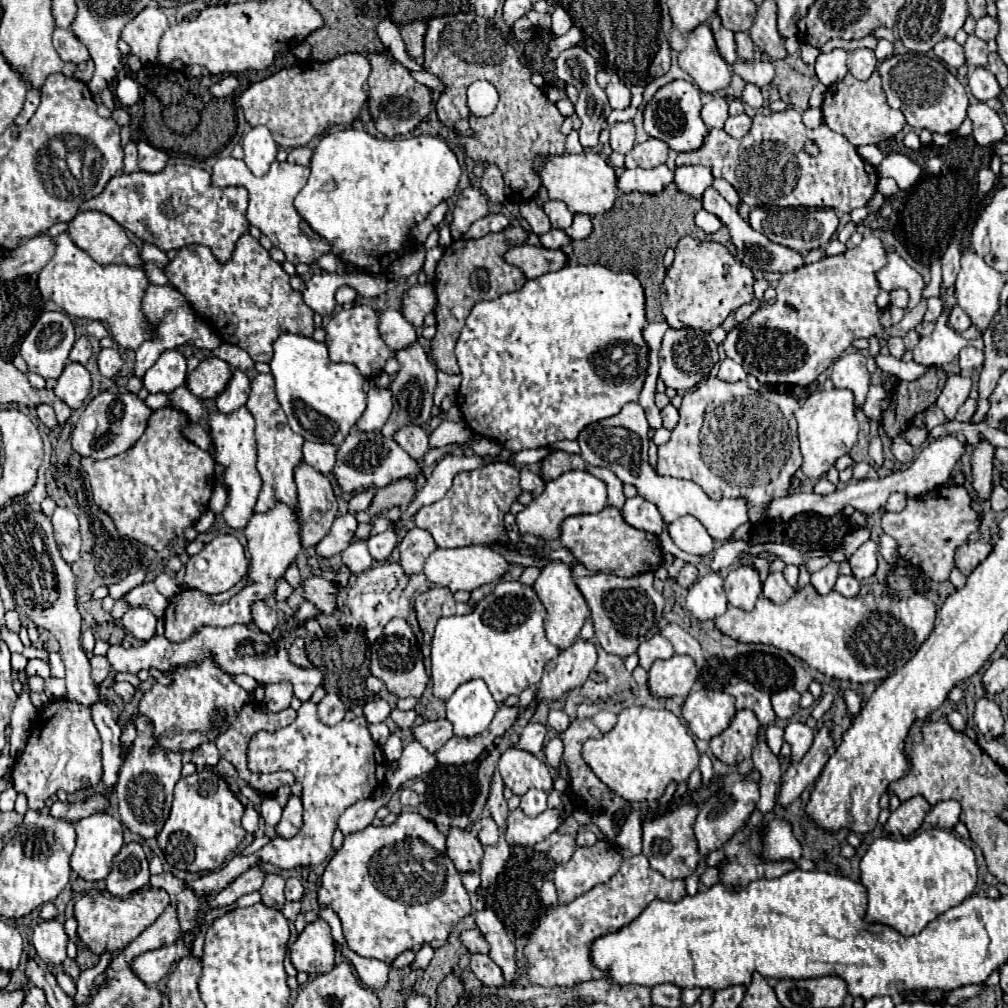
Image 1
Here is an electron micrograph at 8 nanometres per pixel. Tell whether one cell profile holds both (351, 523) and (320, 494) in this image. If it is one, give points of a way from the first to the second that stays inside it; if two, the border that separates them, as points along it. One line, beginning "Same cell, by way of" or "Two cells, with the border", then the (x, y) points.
Two cells, with the border (314, 547), (329, 533), (329, 530), (331, 529), (333, 522), (335, 521), (336, 515), (340, 513)

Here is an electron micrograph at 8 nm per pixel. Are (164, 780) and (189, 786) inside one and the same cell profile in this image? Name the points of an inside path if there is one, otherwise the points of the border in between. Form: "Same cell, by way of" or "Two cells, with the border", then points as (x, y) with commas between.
Two cells, with the border (156, 838), (168, 820), (174, 800), (174, 789), (182, 777)

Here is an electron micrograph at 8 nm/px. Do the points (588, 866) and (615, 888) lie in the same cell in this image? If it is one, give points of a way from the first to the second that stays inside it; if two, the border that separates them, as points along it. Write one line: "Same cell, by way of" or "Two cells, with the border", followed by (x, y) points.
Two cells, with the border (559, 903), (564, 905), (570, 904), (575, 898), (586, 894), (597, 884), (608, 882), (611, 876), (614, 876), (619, 871), (624, 859)

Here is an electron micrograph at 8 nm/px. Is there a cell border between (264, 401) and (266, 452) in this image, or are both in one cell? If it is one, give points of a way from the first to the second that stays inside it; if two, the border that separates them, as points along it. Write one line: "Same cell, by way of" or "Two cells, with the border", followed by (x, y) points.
Same cell, by way of (267, 437)

